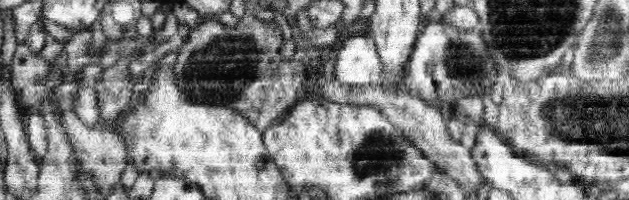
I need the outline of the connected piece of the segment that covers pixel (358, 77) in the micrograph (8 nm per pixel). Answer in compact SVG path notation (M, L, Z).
M356 31L342 40L342 47L336 56L333 80L351 86L382 85L381 59L377 56L377 47L373 37L363 31Z

